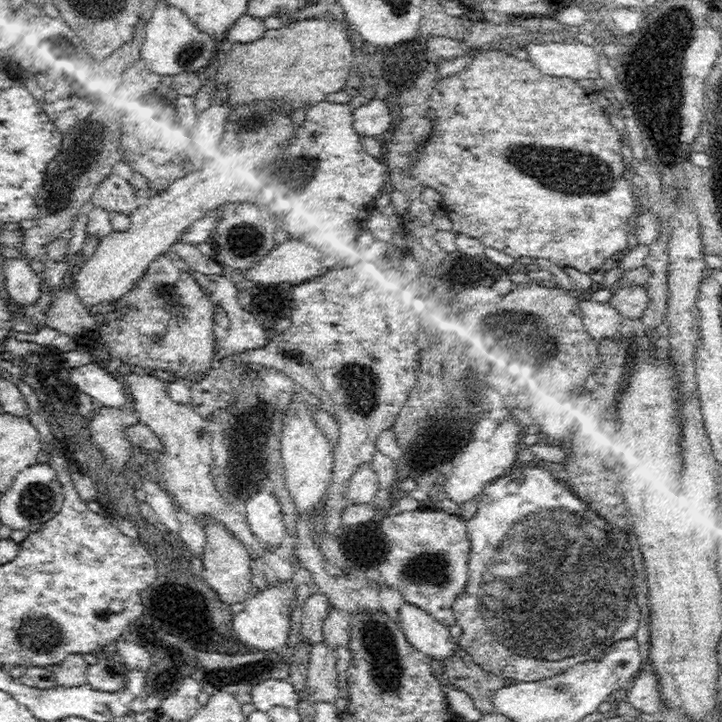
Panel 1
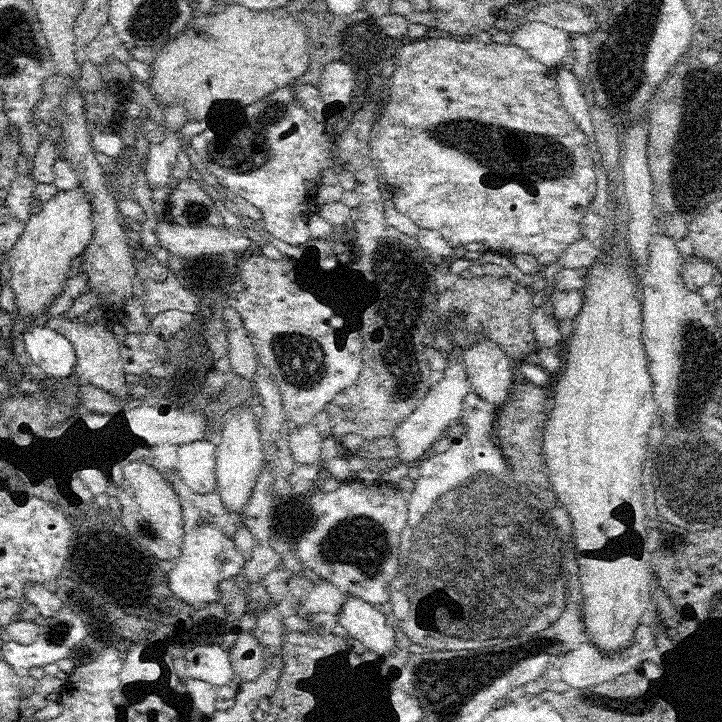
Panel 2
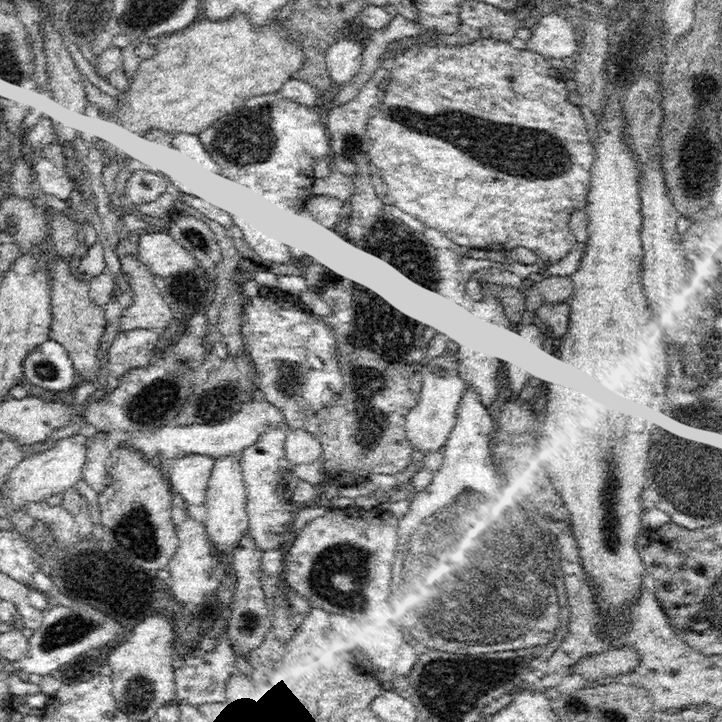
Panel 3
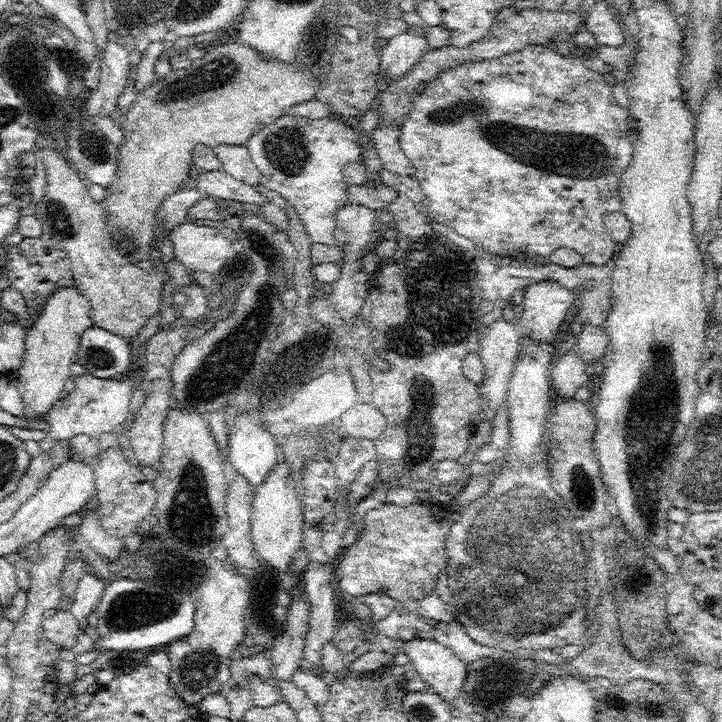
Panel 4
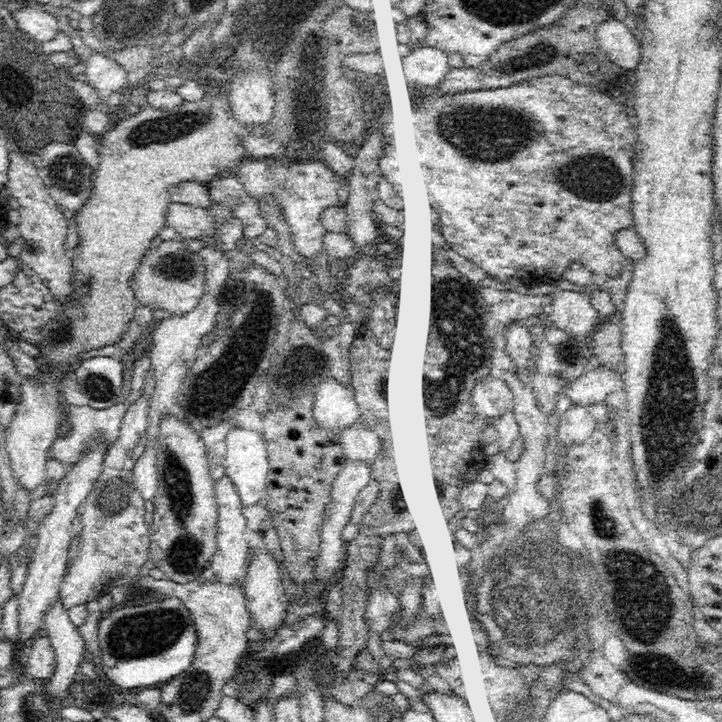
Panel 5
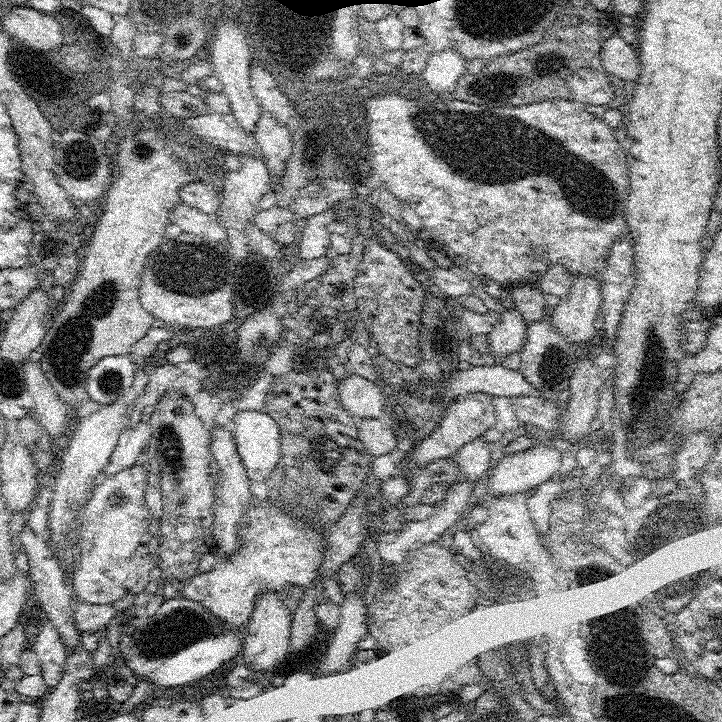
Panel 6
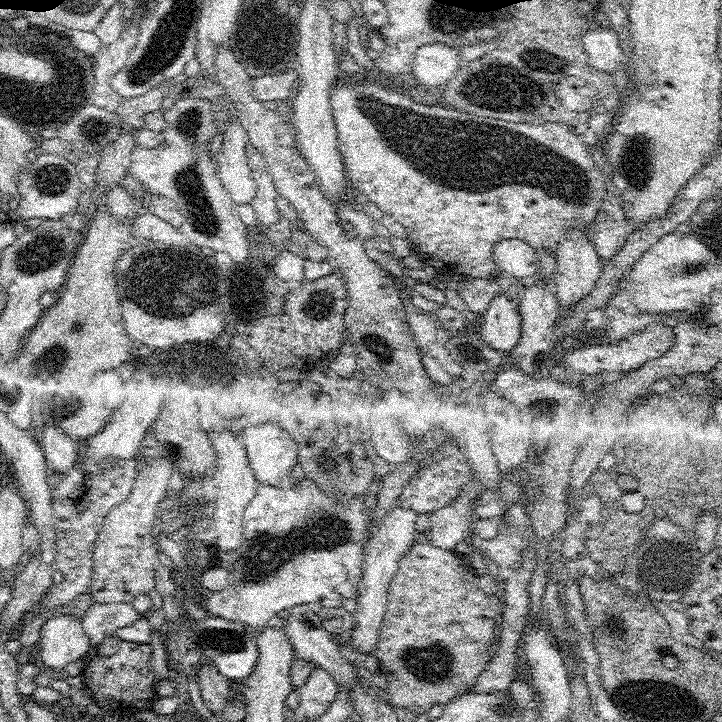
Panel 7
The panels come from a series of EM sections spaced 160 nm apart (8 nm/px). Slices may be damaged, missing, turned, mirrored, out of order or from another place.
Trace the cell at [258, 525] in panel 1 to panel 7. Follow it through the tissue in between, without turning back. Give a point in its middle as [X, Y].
[273, 454]

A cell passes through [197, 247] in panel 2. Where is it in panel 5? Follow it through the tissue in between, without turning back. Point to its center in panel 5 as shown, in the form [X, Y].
[171, 279]

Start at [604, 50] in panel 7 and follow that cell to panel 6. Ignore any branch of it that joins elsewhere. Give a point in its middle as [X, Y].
[620, 60]

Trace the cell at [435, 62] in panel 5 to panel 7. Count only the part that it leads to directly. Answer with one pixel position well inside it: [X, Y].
[435, 66]

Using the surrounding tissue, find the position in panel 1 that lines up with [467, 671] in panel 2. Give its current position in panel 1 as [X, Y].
[543, 694]

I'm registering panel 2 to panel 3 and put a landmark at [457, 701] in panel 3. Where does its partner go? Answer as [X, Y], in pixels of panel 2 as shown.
[456, 697]

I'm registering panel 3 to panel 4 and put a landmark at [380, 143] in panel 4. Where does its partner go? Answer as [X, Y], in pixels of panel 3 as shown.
[340, 131]

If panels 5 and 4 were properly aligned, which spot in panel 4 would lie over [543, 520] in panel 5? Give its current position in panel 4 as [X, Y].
[526, 495]

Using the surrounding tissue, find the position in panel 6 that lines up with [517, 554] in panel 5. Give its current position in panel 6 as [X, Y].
[494, 569]

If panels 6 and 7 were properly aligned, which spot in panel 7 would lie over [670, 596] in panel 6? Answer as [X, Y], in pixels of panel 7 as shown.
[671, 576]

